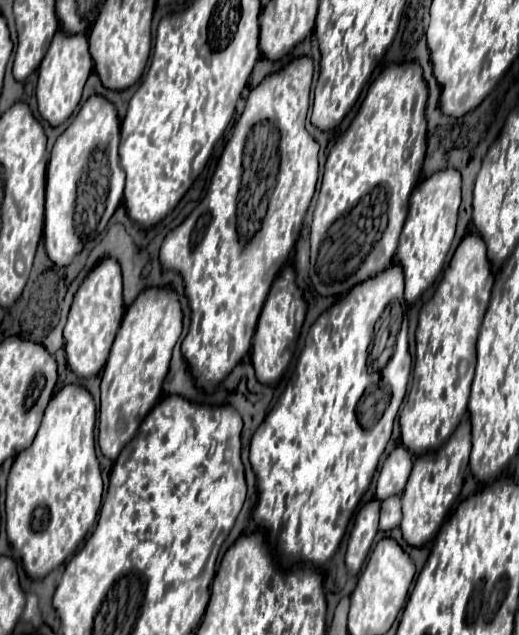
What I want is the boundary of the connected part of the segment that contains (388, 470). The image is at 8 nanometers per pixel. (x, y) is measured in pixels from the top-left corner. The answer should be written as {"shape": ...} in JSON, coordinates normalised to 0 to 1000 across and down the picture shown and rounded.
{"shape":[[[776,699],[761,702],[730,740],[726,775],[723,775],[726,787],[742,787],[757,778],[773,778],[788,753],[792,734],[796,734],[796,715],[788,715],[788,709],[780,709]]]}

